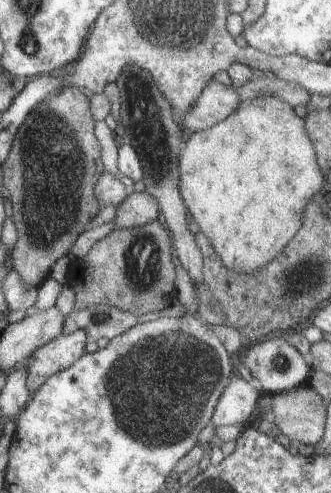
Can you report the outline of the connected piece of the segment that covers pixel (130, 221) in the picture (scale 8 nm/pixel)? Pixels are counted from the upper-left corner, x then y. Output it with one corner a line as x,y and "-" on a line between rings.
147,192
129,195
117,206
113,220
116,228
132,228
160,220
158,201

